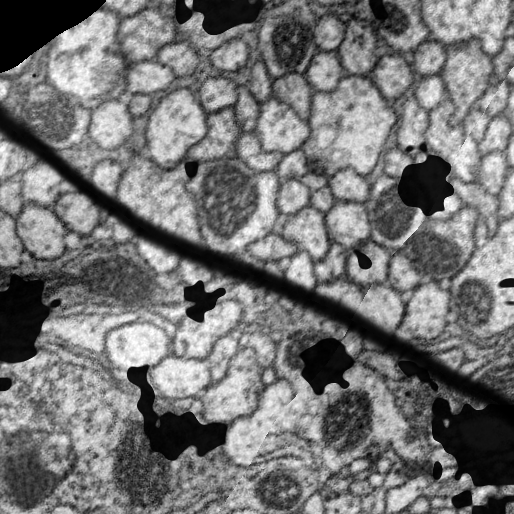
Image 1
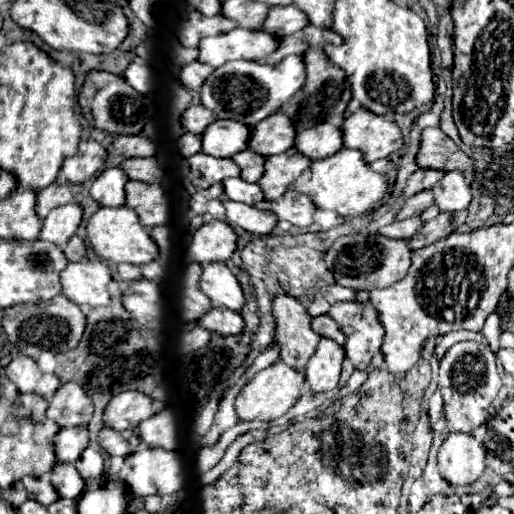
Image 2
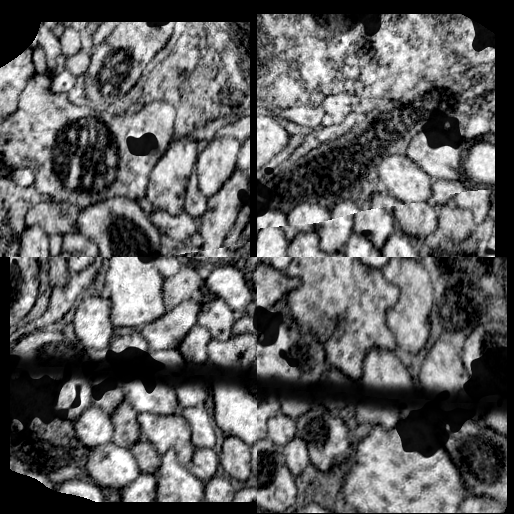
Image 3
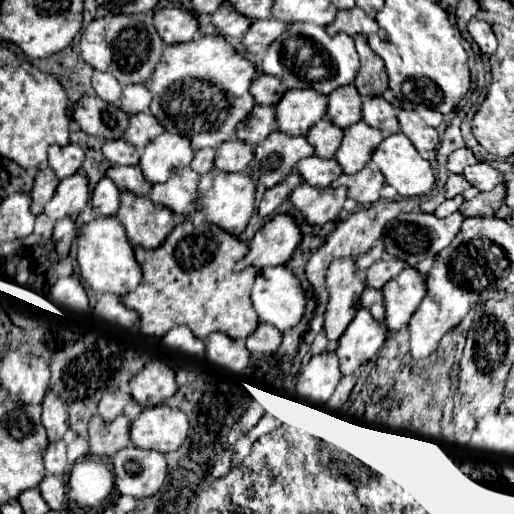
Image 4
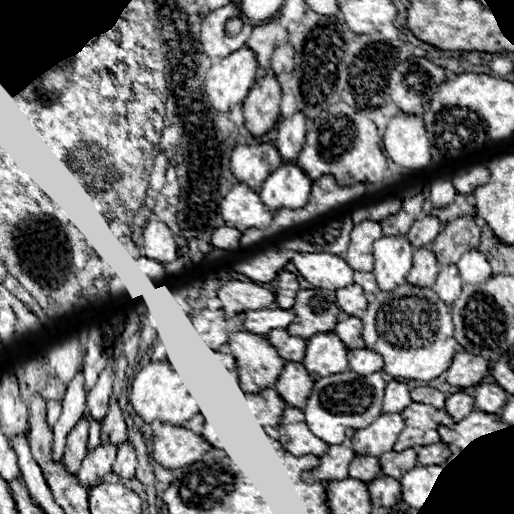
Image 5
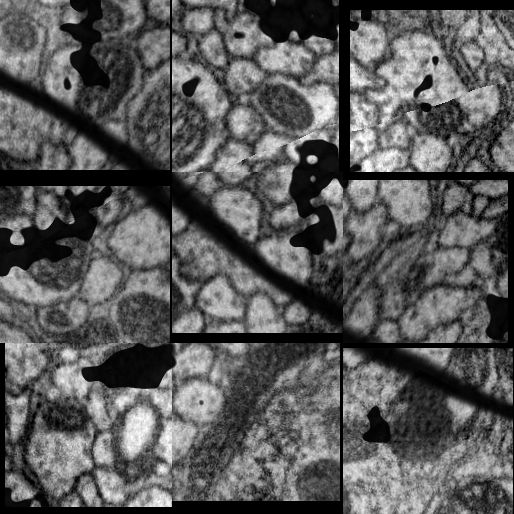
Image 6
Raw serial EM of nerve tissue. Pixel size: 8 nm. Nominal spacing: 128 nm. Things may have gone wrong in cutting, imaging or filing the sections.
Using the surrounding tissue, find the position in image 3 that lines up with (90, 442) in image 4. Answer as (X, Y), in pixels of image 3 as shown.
(481, 201)

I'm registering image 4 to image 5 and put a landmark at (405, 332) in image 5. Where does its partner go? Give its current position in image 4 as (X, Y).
(210, 93)

